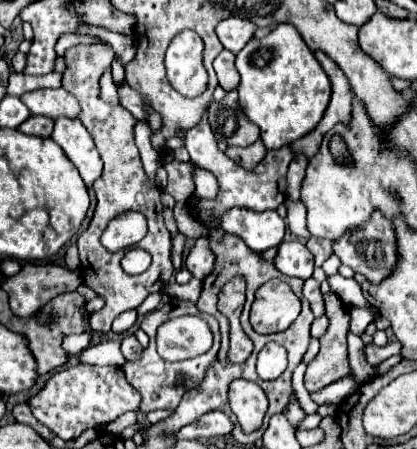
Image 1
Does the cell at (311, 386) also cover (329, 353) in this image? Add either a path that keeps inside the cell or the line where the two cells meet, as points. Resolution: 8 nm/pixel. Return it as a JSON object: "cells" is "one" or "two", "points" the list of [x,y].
{"cells":"one","points":[[321,370]]}

